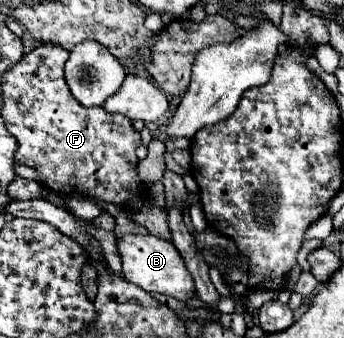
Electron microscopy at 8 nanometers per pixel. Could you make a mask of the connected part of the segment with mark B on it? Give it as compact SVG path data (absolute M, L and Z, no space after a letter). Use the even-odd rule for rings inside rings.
M123 235L117 239L117 251L123 263L123 275L127 281L143 287L147 293L163 293L173 295L181 301L187 301L193 297L193 277L187 271L179 251L171 241L163 241L155 235Z

